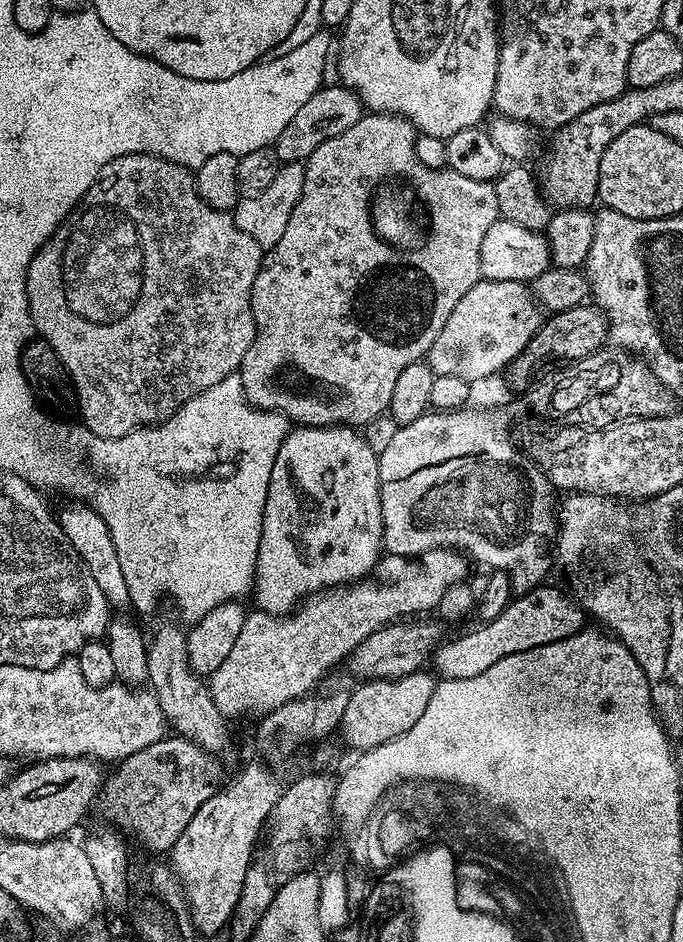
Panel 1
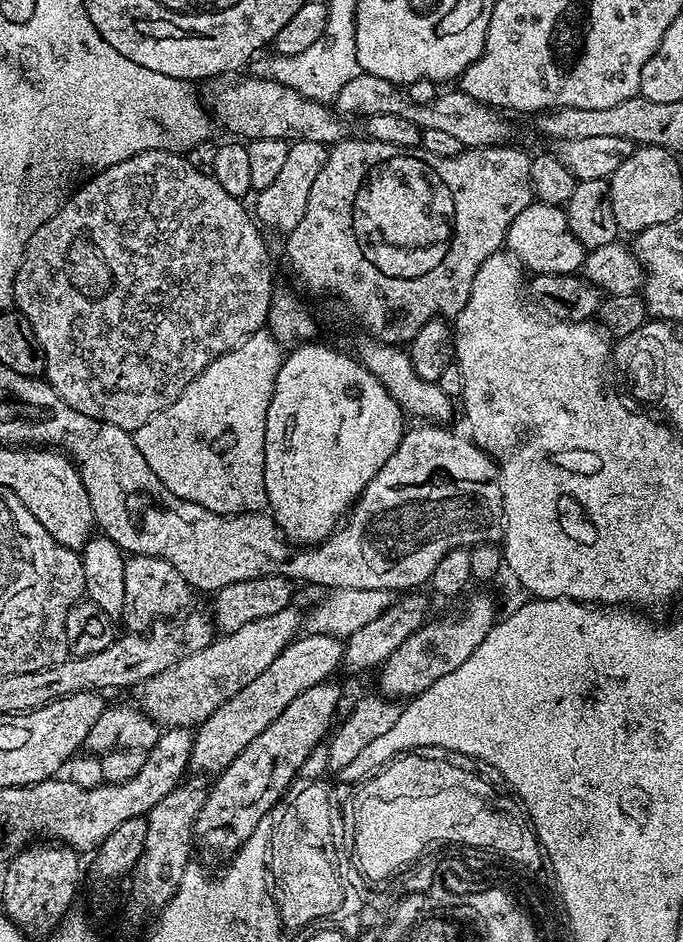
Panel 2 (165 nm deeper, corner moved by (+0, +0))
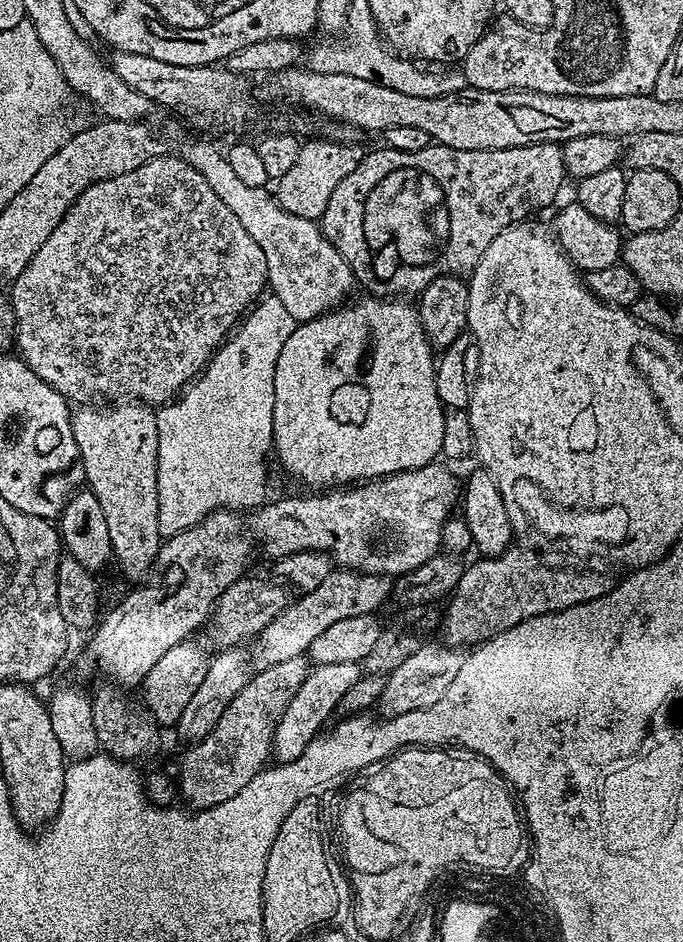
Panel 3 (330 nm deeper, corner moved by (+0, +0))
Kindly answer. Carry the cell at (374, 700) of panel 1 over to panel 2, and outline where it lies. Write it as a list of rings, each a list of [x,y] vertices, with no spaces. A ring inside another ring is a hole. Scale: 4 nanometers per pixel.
[[[480,592],[477,596],[469,595],[468,601],[464,604],[464,609],[457,616],[444,616],[441,620],[429,619],[386,662],[378,669],[378,688],[383,695],[389,698],[411,698],[422,695],[427,688],[434,686],[438,678],[446,678],[450,670],[458,670],[478,646],[490,634],[490,630],[498,623],[496,616],[496,604],[487,596]]]

